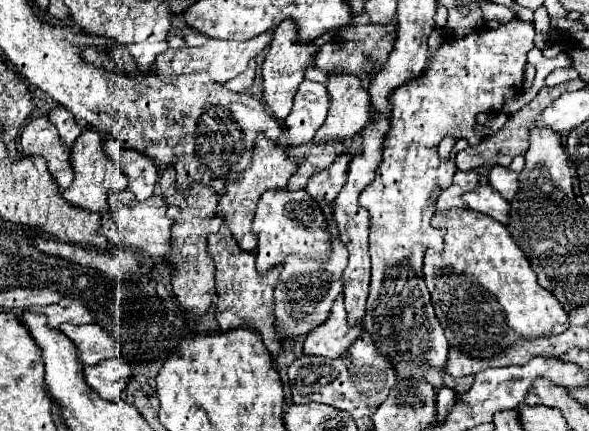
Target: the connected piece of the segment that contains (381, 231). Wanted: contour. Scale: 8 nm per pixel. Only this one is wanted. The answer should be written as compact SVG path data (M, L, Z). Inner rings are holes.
M512 20L508 24L500 24L498 28L480 28L464 36L464 40L454 40L446 36L424 72L418 78L412 78L398 86L390 94L390 128L384 136L382 144L382 162L376 168L376 178L364 188L360 194L360 206L370 212L370 256L372 256L372 282L370 296L366 302L364 328L370 332L372 340L380 348L380 352L390 358L396 368L398 378L426 380L434 384L436 390L442 388L442 378L446 374L444 364L448 356L448 340L440 322L436 320L434 308L430 304L430 294L422 276L422 260L426 248L444 248L444 230L432 228L430 220L436 212L436 204L430 200L432 192L444 190L452 184L452 176L456 174L454 160L438 158L438 144L442 138L464 138L470 146L476 146L486 134L484 128L476 122L476 114L480 112L500 112L508 98L514 98L522 92L524 84L524 66L526 54L534 48L534 24Z

